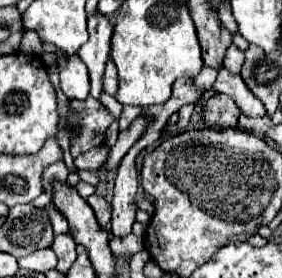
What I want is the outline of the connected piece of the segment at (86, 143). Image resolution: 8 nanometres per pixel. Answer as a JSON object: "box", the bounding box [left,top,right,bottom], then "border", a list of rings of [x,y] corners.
{"box":[69,96,113,158],"border":[[[93,96],[81,100],[81,102],[69,102],[80,116],[80,133],[77,138],[70,141],[70,153],[77,158],[83,152],[89,152],[91,148],[105,144],[105,132],[113,122],[113,116],[109,110]]]}

